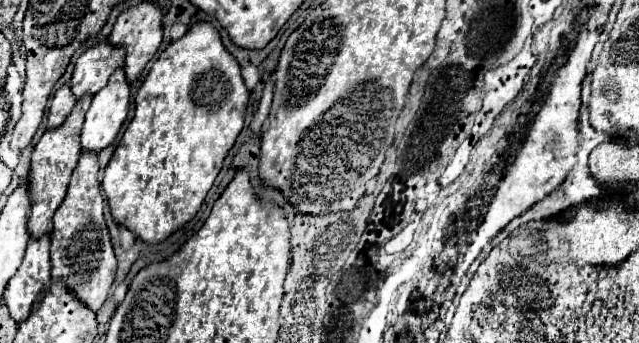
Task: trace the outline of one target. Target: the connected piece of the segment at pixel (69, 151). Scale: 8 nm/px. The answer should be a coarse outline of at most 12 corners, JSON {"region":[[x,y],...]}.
{"region":[[91,97],[45,131],[29,169],[29,235],[51,233]]}

